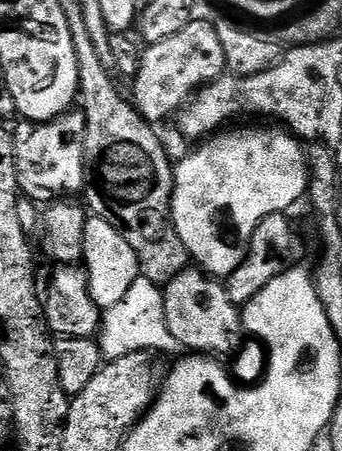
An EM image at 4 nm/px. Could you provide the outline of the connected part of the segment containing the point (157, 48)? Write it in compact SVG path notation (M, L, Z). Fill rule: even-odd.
M191 20L188 28L176 32L176 36L168 36L168 40L160 40L160 44L146 46L141 51L138 71L132 79L132 101L146 122L159 124L165 118L173 119L203 86L209 86L227 73L224 48L220 45L220 36L216 36L214 22L198 21Z

